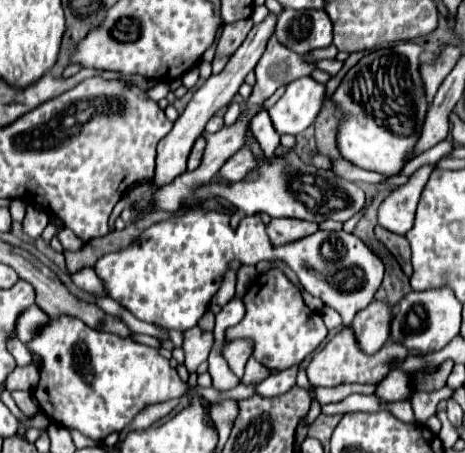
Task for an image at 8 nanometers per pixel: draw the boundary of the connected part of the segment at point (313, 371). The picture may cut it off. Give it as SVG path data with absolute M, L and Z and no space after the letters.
M343 327L321 351L317 351L313 355L305 373L313 387L337 387L343 383L373 383L373 385L377 385L387 377L387 373L393 369L393 365L405 361L407 355L409 355L409 351L403 345L397 345L397 341L385 343L375 355L367 355L361 351L353 329Z

